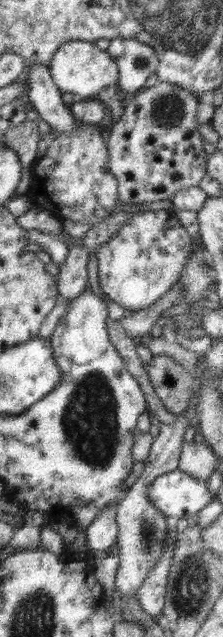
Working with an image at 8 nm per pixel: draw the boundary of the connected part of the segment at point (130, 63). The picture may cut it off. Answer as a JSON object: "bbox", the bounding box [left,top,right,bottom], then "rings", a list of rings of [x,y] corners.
{"bbox":[106,38,156,96],"rings":[[[111,38],[106,52],[116,62],[116,85],[127,96],[143,89],[145,79],[156,71],[156,53],[147,44],[135,38]]]}

